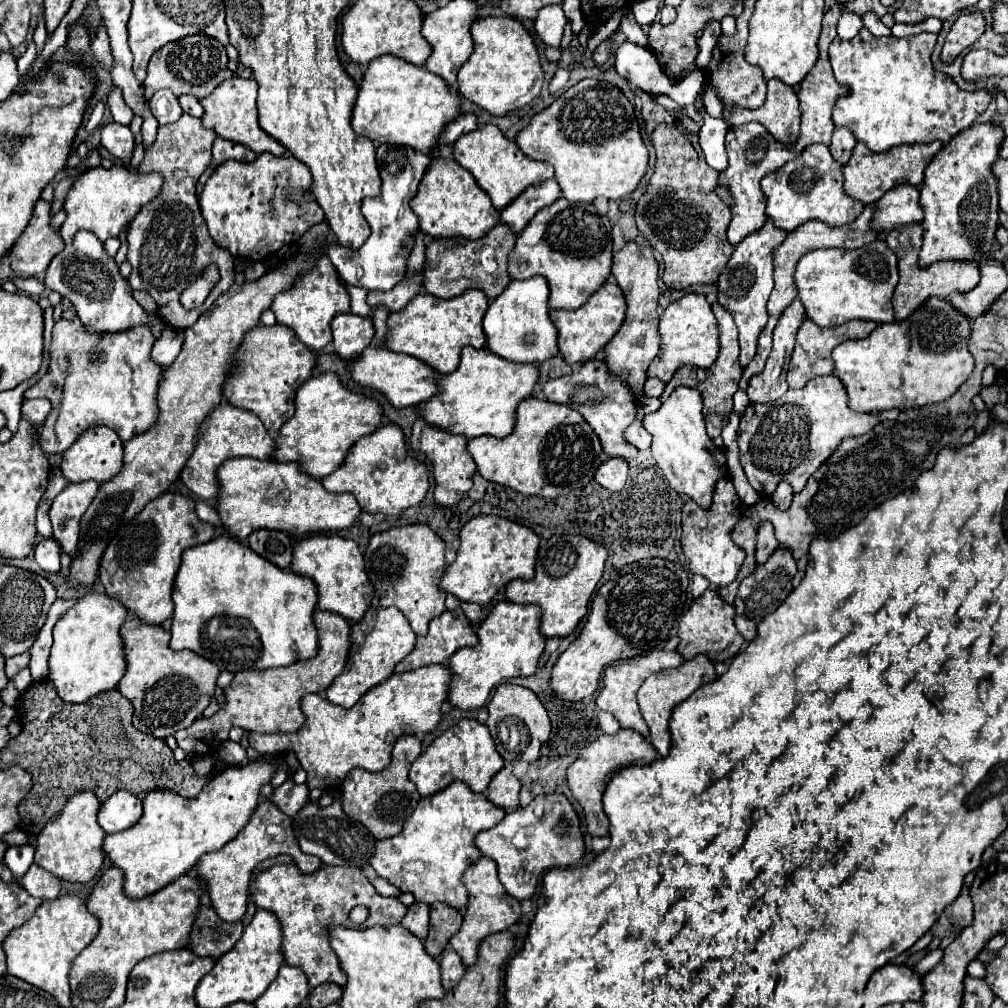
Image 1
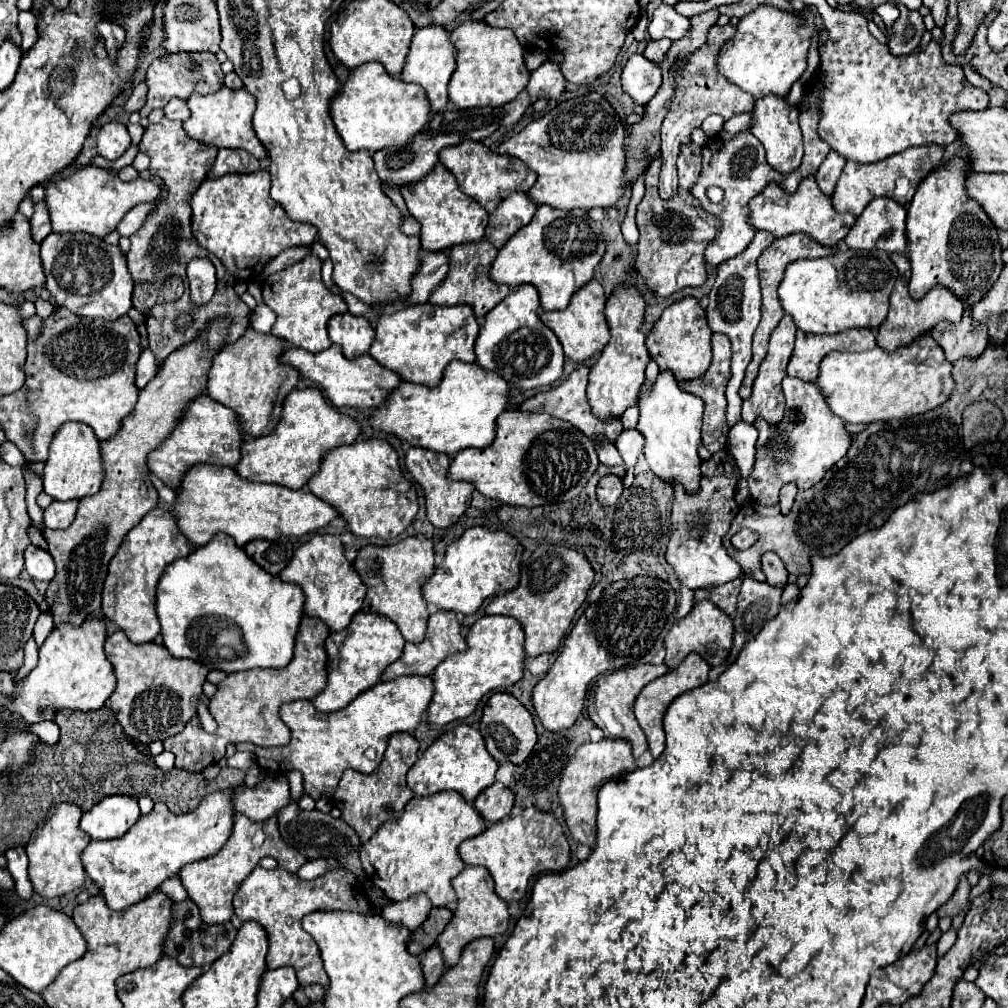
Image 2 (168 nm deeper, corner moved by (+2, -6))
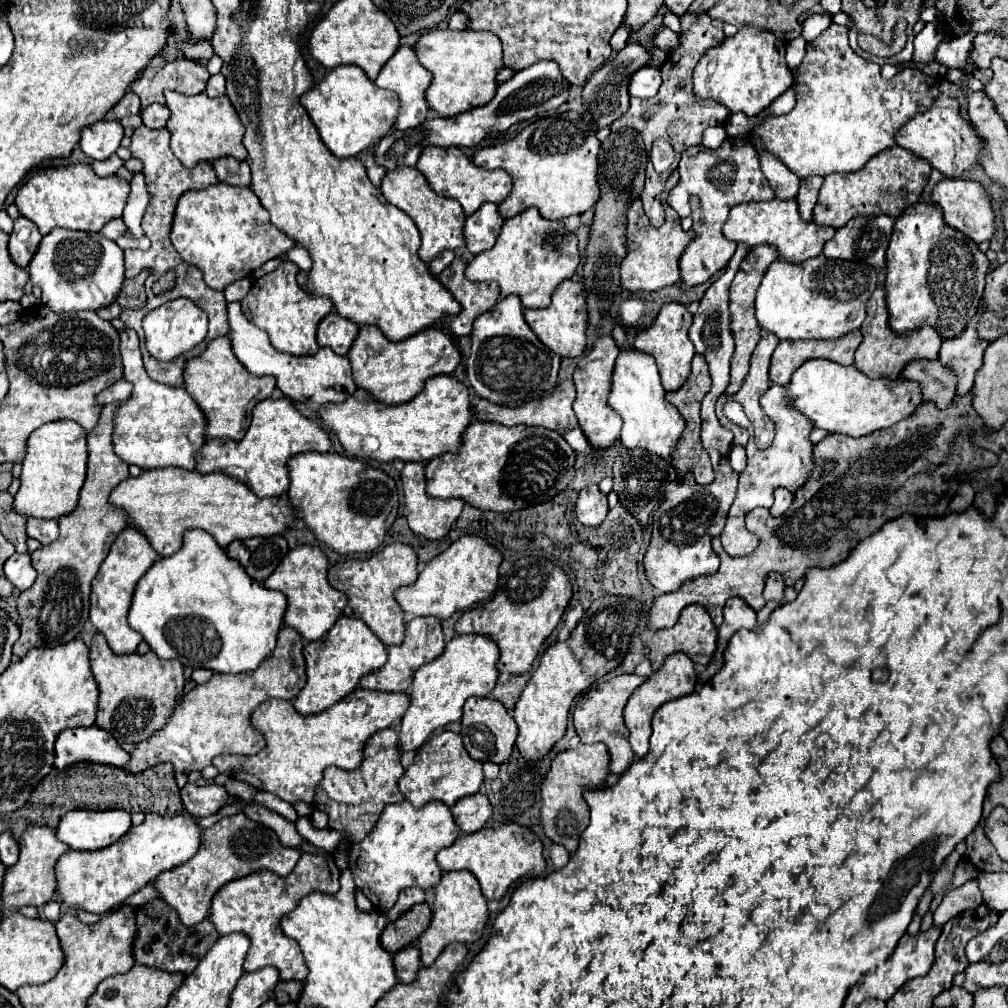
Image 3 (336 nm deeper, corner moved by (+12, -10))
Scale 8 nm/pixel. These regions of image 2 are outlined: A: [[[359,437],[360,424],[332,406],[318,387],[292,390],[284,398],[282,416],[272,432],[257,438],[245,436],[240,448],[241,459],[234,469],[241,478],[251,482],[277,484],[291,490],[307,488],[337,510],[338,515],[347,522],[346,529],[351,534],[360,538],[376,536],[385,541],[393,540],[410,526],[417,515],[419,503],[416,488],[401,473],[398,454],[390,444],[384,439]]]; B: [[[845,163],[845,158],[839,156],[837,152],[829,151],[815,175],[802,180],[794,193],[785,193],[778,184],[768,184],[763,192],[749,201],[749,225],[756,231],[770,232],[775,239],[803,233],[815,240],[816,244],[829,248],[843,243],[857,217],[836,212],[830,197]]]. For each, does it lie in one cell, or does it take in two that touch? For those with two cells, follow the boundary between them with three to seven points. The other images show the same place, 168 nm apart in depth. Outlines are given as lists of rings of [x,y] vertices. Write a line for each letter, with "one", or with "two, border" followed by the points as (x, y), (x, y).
A: two, border (358, 438), (350, 444), (329, 449), (322, 456), (318, 469), (306, 482), (307, 487)
B: two, border (814, 176), (818, 188), (830, 196)

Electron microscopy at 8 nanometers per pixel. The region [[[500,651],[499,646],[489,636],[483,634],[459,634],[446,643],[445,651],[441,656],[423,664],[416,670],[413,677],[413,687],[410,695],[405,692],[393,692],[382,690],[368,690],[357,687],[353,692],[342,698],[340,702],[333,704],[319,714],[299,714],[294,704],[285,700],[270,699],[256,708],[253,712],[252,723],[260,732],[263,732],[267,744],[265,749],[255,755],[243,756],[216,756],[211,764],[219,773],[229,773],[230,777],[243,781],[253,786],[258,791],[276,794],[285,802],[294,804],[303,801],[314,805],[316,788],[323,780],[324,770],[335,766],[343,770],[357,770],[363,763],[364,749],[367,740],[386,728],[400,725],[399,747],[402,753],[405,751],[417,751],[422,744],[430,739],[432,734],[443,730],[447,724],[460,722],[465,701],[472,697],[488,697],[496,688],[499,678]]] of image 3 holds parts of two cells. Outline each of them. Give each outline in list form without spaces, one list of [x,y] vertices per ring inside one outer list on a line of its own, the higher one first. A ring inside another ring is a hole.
[[[474,633],[459,634],[446,643],[445,651],[441,656],[432,660],[432,662],[420,666],[413,677],[409,708],[407,708],[407,712],[405,712],[399,723],[401,735],[398,737],[402,753],[410,750],[417,751],[422,744],[430,739],[432,734],[443,730],[446,724],[460,722],[467,699],[472,697],[488,697],[488,694],[496,688],[497,679],[499,678],[499,659],[499,646],[489,636]]]
[[[360,687],[319,714],[299,714],[292,702],[266,700],[252,715],[252,723],[267,740],[265,749],[255,755],[216,756],[211,764],[219,773],[229,773],[230,777],[258,791],[276,794],[289,804],[302,800],[314,805],[316,788],[323,780],[324,770],[330,766],[348,771],[360,768],[367,740],[380,730],[398,725],[409,705],[410,695],[405,692]]]

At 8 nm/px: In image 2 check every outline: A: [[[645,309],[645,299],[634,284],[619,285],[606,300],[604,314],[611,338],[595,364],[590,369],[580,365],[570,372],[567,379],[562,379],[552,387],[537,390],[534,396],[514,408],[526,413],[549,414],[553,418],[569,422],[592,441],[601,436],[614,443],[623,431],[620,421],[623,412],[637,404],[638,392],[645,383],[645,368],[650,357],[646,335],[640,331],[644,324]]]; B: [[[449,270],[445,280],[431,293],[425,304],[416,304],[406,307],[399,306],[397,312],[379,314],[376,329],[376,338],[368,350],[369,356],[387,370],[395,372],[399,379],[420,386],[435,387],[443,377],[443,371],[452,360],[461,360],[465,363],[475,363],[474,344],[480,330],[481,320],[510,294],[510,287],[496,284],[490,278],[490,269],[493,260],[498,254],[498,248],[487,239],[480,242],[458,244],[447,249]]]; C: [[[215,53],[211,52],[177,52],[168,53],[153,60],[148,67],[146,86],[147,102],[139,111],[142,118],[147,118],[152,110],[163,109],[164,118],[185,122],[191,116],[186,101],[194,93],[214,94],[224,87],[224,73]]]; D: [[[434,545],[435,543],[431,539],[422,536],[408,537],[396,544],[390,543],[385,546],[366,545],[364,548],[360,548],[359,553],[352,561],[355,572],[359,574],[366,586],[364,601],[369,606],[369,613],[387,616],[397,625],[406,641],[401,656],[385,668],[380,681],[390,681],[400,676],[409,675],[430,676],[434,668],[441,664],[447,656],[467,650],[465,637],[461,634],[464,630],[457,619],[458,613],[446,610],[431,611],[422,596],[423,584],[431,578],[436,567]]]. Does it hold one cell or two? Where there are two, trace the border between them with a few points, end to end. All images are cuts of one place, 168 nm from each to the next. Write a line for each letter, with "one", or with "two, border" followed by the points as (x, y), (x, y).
A: two, border (590, 369), (585, 389), (590, 411), (603, 420), (619, 419)
B: two, border (427, 301), (435, 305), (447, 306), (467, 304), (474, 315), (480, 320)
C: two, border (186, 100), (173, 96), (163, 108)
D: two, border (431, 611), (426, 620), (426, 630), (423, 639), (418, 642), (406, 643)

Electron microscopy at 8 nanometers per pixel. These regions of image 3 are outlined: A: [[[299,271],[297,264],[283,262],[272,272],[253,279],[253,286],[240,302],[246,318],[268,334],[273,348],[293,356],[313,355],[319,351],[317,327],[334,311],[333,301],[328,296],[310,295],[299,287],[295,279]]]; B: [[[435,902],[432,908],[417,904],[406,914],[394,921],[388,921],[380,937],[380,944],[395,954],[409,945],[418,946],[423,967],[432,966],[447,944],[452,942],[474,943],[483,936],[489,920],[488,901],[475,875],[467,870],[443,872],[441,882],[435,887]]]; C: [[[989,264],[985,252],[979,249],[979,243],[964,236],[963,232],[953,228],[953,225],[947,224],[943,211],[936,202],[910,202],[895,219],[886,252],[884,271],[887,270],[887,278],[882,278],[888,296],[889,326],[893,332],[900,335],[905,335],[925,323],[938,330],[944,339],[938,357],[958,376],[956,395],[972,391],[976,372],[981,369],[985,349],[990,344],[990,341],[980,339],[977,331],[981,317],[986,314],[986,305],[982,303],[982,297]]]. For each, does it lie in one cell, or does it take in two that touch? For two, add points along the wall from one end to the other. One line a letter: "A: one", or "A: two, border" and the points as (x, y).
A: one
B: two, border (432, 908), (430, 922), (415, 942), (416, 944)
C: two, border (981, 302), (961, 331), (954, 337), (944, 339)

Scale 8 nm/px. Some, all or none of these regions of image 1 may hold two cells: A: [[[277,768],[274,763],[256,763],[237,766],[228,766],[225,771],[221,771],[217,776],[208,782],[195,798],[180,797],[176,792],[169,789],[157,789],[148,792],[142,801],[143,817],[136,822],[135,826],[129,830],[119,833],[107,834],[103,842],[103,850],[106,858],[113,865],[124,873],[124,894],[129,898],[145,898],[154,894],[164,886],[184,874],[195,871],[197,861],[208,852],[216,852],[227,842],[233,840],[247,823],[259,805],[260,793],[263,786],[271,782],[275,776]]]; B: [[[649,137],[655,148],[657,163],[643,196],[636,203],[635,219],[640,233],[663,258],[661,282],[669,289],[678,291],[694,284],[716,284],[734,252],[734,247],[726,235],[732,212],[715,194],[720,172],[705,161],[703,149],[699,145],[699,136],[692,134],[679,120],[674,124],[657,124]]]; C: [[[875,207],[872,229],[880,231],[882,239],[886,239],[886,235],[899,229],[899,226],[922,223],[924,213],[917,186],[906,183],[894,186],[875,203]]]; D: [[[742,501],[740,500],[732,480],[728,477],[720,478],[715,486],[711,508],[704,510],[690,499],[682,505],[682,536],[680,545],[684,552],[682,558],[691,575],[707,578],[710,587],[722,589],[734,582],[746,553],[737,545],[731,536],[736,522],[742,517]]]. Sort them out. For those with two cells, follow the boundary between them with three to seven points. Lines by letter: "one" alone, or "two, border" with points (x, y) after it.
A: one
B: one
C: one
D: one

